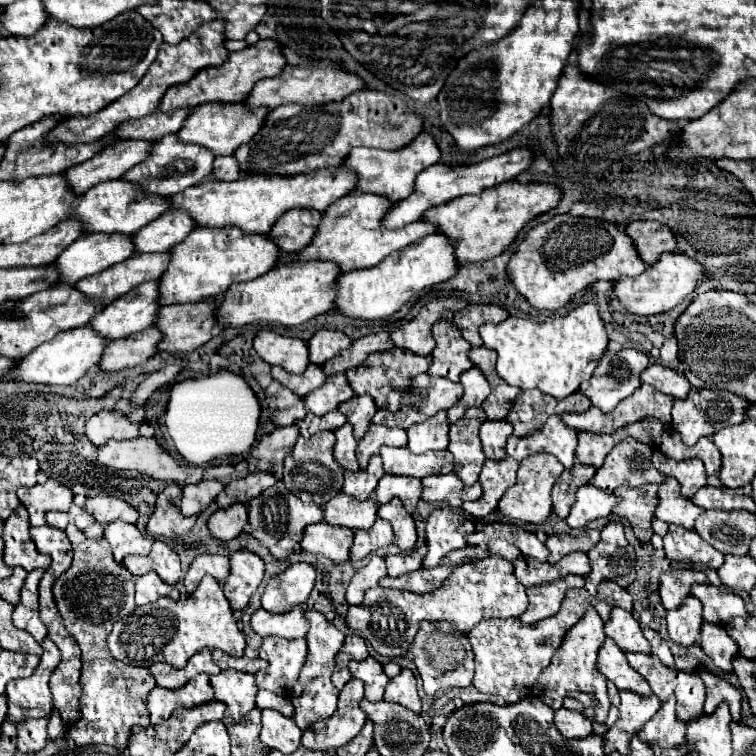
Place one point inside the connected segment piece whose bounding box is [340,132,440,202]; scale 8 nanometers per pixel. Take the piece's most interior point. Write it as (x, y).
(390, 173)

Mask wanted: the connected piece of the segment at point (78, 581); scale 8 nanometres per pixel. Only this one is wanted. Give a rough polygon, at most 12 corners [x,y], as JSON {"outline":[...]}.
{"outline":[[74,524],[72,566],[54,582],[82,650],[78,746],[124,750],[148,726],[148,668],[106,650],[132,614],[134,576]]}

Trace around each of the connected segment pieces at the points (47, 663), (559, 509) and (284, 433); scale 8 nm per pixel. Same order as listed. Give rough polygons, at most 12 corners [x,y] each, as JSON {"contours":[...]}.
{"contours":[[[42,640],[42,660],[30,678],[6,686],[8,722],[46,718],[48,680],[60,664],[56,644]],[[578,462],[552,488],[552,512],[566,518],[594,468]],[[276,428],[248,454],[248,470],[272,472],[282,480],[284,458],[298,428]]]}

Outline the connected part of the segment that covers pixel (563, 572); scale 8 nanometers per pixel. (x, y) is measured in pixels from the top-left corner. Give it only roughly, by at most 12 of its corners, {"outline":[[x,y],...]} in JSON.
{"outline":[[572,552],[556,564],[560,578],[586,576],[590,560],[584,552]]}

